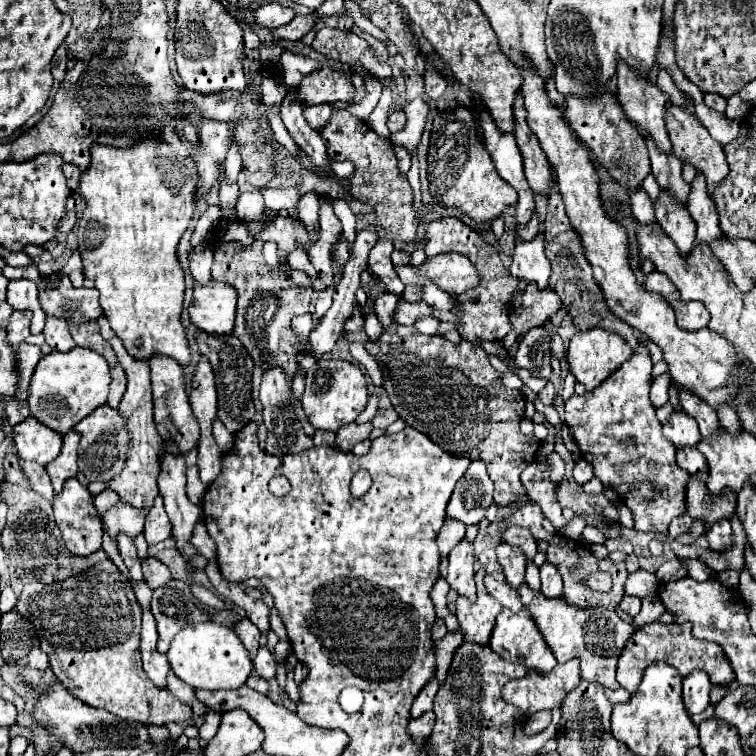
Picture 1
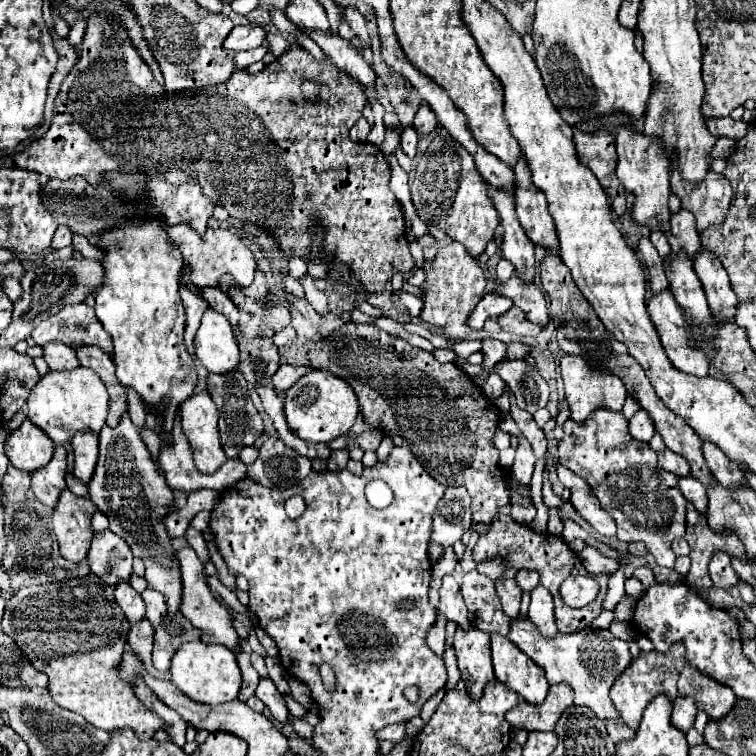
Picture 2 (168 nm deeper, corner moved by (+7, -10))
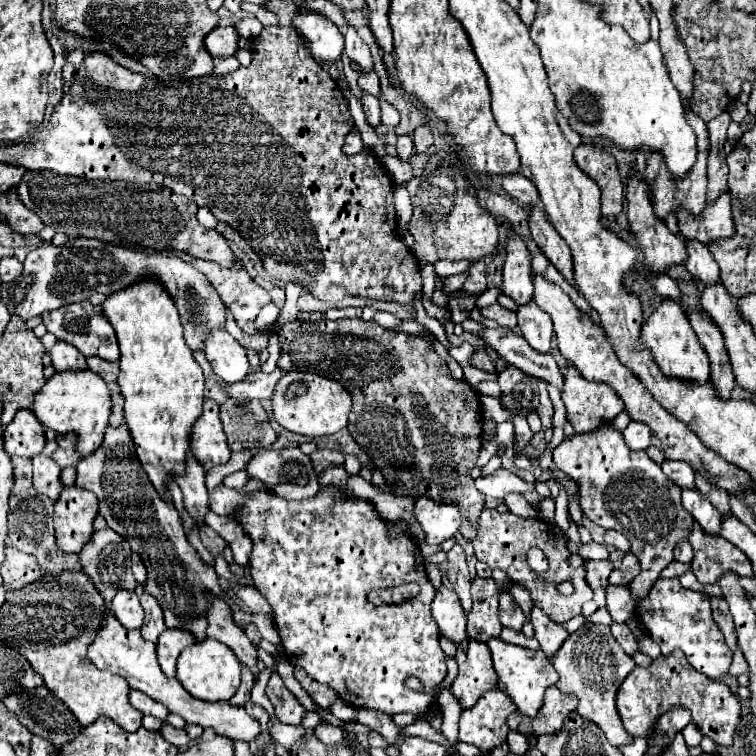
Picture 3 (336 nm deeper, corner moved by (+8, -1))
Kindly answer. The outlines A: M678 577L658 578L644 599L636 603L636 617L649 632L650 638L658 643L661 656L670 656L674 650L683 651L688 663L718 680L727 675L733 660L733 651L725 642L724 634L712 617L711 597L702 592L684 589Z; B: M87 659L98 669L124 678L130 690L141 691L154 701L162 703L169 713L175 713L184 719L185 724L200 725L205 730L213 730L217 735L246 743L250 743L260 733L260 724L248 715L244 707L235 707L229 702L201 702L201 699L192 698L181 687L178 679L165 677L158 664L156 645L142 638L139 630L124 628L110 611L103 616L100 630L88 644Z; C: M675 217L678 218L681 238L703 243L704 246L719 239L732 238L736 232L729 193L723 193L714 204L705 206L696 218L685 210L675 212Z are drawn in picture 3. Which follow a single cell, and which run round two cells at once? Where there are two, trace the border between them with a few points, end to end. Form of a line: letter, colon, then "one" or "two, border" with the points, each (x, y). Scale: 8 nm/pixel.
A: one
B: one
C: one

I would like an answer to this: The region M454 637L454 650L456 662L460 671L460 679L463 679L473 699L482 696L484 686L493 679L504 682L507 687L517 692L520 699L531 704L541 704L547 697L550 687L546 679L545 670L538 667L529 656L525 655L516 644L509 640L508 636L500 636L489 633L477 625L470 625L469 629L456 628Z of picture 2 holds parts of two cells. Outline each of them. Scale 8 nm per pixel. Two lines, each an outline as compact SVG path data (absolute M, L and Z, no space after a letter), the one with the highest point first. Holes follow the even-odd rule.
M470 625L469 629L456 628L454 637L454 650L456 662L463 679L473 699L482 696L484 686L495 679L492 668L490 649L490 633L477 625Z
M490 633L490 649L495 679L504 682L527 703L545 701L550 684L543 668L530 660L508 636Z

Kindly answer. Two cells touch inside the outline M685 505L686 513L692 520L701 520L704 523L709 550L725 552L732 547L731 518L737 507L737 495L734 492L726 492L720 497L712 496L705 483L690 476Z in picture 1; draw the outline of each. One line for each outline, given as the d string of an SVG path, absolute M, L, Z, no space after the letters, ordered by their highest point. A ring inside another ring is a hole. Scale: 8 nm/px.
M689 477L685 494L686 513L692 520L701 520L706 531L712 525L720 523L720 520L731 521L737 507L737 495L734 492L726 492L720 497L709 494L705 483L695 477Z
M720 520L720 523L712 525L705 533L708 540L709 550L725 552L733 545L733 531L731 521Z

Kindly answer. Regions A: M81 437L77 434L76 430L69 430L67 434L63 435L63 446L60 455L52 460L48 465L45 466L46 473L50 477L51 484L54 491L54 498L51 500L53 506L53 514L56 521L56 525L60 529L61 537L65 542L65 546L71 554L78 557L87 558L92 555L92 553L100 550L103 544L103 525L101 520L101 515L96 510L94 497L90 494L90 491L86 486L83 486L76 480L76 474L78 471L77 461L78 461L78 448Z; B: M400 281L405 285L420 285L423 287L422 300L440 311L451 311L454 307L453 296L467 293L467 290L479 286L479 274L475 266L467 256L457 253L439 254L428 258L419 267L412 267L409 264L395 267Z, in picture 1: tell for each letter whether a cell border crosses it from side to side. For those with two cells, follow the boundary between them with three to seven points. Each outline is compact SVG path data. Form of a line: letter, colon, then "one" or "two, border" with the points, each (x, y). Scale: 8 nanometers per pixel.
A: two, border (74, 477), (69, 477), (55, 495)
B: two, border (422, 286), (427, 281), (432, 281), (452, 296)

